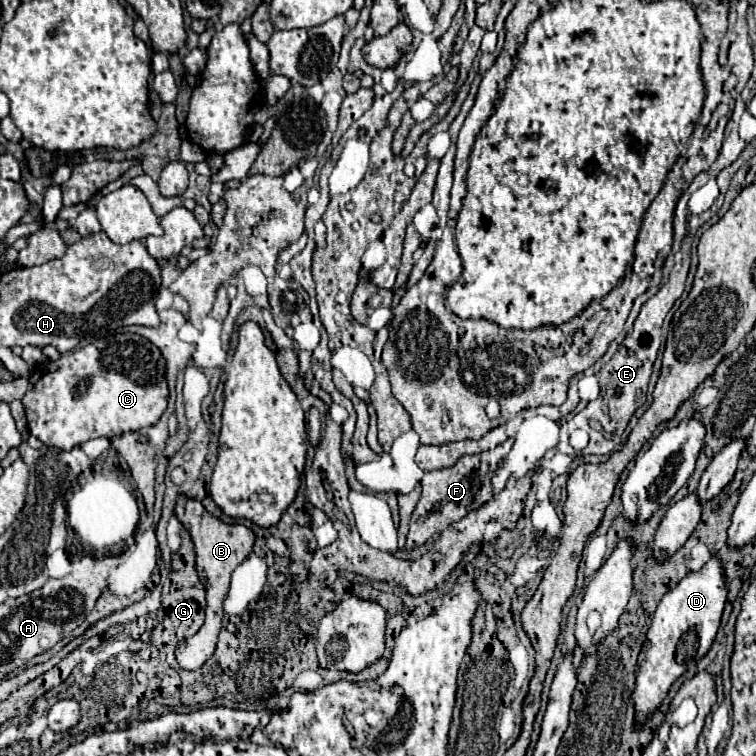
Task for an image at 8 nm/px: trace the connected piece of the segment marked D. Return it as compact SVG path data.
M710 559L700 571L688 573L674 589L670 589L662 601L658 603L658 609L652 617L652 625L648 629L646 641L638 653L636 663L636 689L632 693L634 703L634 723L638 727L644 727L646 721L654 715L654 711L662 705L662 701L668 695L670 685L686 671L684 663L676 663L674 653L680 637L694 629L698 635L698 659L704 657L716 637L722 609L726 603L726 585L724 585L724 571L722 563L718 559Z

